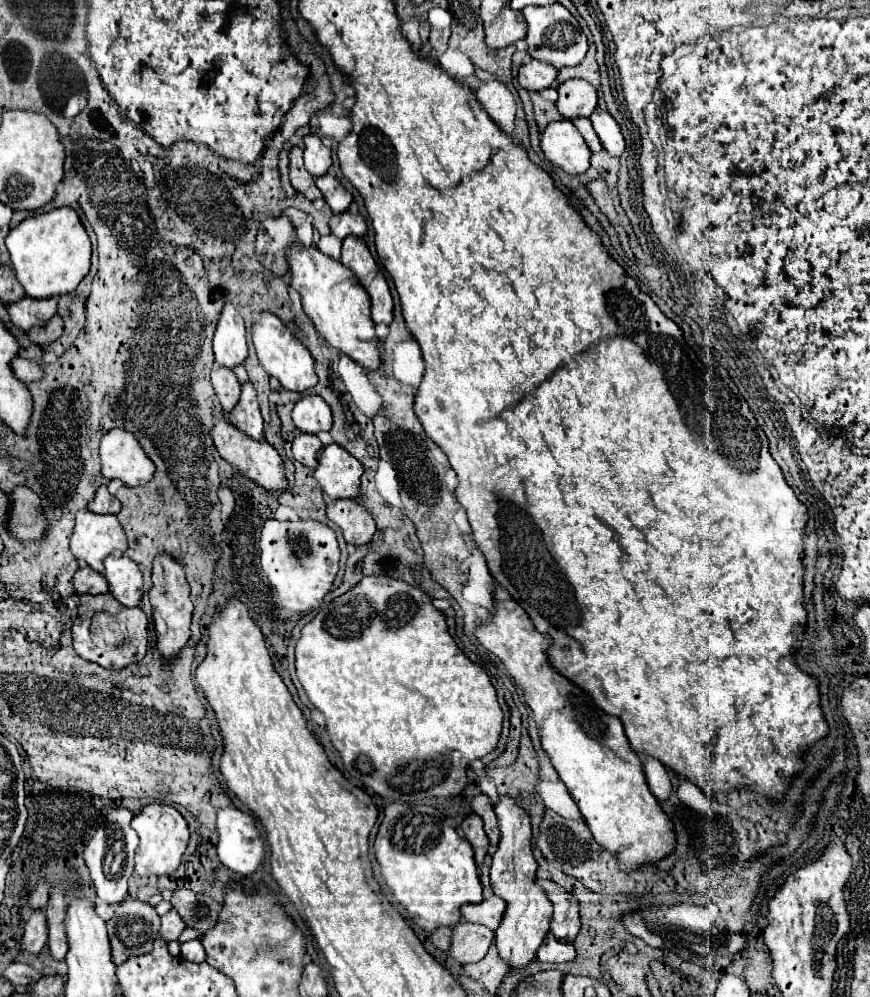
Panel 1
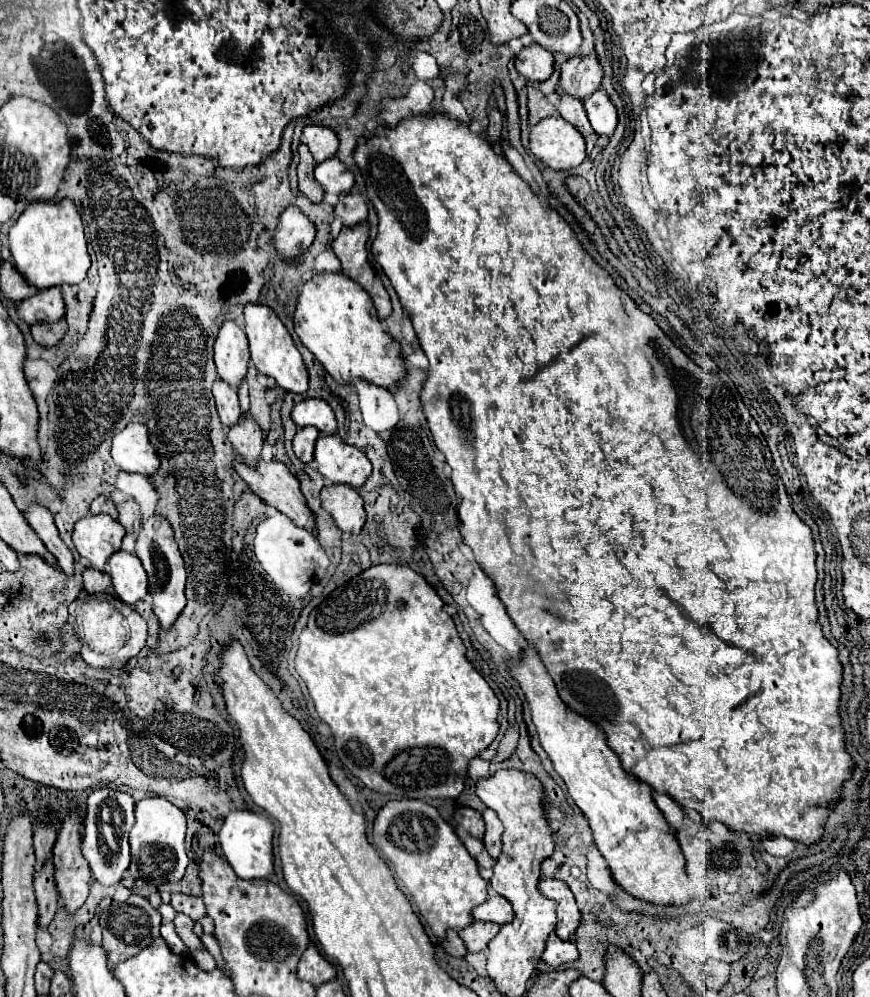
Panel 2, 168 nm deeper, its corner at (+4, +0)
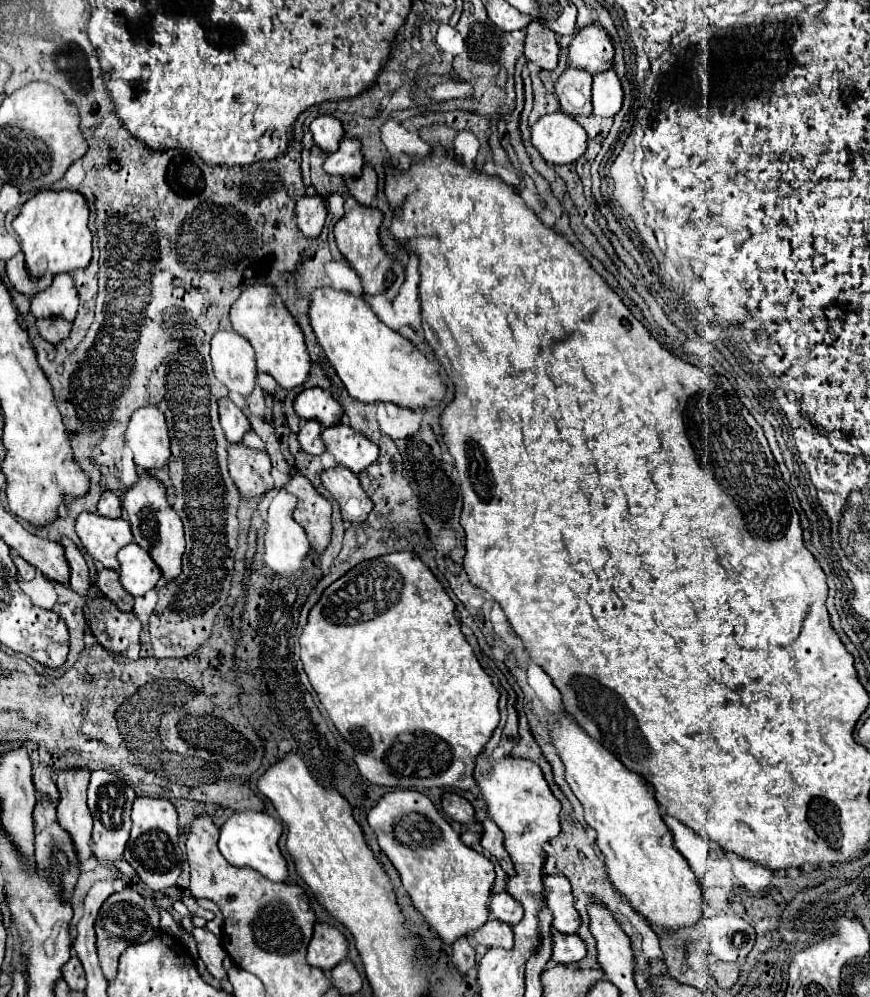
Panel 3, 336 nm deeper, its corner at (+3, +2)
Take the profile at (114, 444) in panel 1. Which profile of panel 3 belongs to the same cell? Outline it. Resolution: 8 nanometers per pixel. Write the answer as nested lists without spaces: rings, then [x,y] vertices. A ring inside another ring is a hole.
[[[143,407],[133,413],[125,441],[133,451],[135,465],[141,469],[159,469],[171,457],[171,441],[165,425],[165,417],[155,407]]]

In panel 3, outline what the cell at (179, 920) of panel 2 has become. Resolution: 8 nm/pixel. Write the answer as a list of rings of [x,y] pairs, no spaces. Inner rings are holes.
[[[205,927],[193,929],[193,935],[199,945],[199,957],[205,963],[205,967],[209,969],[209,973],[219,981],[227,979],[227,971],[223,969],[223,959],[227,955],[227,951],[221,947],[221,939]]]

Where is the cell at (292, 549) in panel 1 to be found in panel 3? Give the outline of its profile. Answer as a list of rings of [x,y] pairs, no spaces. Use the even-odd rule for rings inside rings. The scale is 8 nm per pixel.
[[[279,489],[277,497],[269,505],[269,521],[267,521],[267,533],[265,533],[265,563],[269,565],[269,569],[273,569],[279,575],[301,571],[303,559],[311,551],[311,545],[305,537],[303,527],[293,519],[295,507],[297,507],[295,495],[287,493],[285,489]]]

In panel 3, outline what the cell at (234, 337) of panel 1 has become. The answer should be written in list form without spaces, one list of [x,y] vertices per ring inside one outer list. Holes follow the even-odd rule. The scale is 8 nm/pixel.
[[[219,331],[211,339],[211,365],[215,377],[233,393],[249,395],[255,389],[255,357],[251,343],[235,331]]]

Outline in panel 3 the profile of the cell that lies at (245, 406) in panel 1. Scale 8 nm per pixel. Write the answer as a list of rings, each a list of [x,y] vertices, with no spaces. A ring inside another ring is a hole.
[[[243,445],[229,447],[229,473],[243,499],[255,499],[271,491],[271,461],[267,453],[251,451]]]

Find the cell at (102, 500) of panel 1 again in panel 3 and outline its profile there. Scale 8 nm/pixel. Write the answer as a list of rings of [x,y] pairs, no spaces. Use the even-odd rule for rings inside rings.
[[[105,491],[99,499],[97,511],[99,511],[99,515],[105,515],[105,517],[121,517],[123,515],[121,499],[113,491]]]

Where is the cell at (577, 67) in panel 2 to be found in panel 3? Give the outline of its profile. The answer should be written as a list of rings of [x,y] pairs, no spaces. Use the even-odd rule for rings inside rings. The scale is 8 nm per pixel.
[[[597,23],[581,27],[569,45],[571,65],[583,67],[591,75],[607,71],[613,65],[613,55],[613,41],[609,33]]]

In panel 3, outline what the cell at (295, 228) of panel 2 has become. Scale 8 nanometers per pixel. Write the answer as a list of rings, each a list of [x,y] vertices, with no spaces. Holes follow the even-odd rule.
[[[319,193],[315,195],[303,195],[297,201],[297,225],[299,229],[307,235],[307,237],[317,237],[325,225],[327,219],[327,203],[325,197],[321,197]]]

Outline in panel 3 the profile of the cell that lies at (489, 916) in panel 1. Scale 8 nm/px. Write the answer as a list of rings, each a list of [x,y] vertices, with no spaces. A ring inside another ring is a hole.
[[[503,891],[503,893],[499,893],[499,895],[495,895],[491,899],[491,913],[499,921],[505,921],[509,925],[515,925],[515,923],[519,923],[523,919],[521,903],[513,895],[509,895],[507,891]]]

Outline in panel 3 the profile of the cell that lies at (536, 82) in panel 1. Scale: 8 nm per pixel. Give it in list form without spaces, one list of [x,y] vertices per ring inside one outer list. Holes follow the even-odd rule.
[[[531,21],[527,25],[525,55],[529,61],[537,63],[541,69],[553,71],[559,61],[559,43],[555,39],[555,33],[551,33],[541,23]]]

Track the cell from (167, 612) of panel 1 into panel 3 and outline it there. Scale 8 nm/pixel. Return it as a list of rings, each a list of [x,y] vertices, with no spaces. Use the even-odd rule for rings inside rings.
[[[143,471],[137,477],[137,481],[127,489],[123,497],[123,509],[129,515],[135,543],[141,545],[145,551],[149,551],[153,561],[163,571],[165,579],[177,577],[181,573],[181,555],[185,551],[185,537],[183,537],[183,523],[167,501],[165,485],[155,477],[151,477],[147,471]]]

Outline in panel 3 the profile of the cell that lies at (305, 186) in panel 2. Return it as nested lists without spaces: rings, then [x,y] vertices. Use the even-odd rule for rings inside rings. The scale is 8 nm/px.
[[[319,147],[311,149],[311,183],[319,195],[331,195],[331,193],[347,193],[347,185],[341,175],[325,175],[323,161],[327,159],[327,153],[323,153]]]

